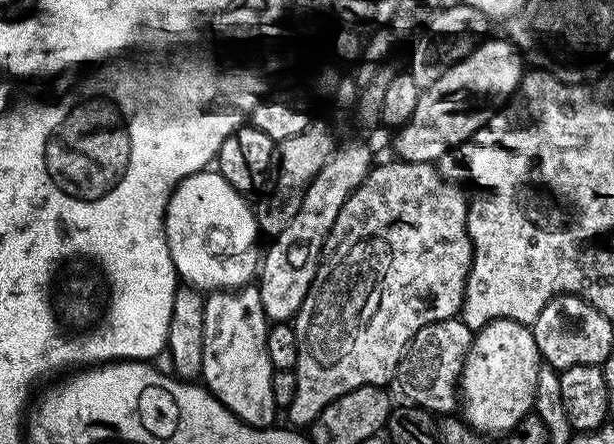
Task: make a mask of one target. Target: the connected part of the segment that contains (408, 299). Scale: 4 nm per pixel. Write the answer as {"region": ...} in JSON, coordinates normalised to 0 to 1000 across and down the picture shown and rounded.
{"region":[[[642,360],[642,372],[621,372],[603,381],[601,392],[585,412],[581,428],[570,439],[565,457],[552,475],[546,502],[539,511],[536,534],[523,568],[523,590],[516,604],[513,628],[500,655],[500,673],[493,673],[493,691],[487,691],[482,714],[474,730],[484,770],[487,773],[487,800],[484,802],[484,869],[480,872],[480,899],[467,917],[471,930],[469,955],[477,962],[502,962],[510,946],[552,890],[565,890],[565,881],[583,876],[593,867],[632,869],[634,856],[645,851],[650,840],[650,824],[660,802],[660,788],[666,784],[671,768],[691,732],[700,732],[710,723],[726,723],[744,714],[751,700],[751,687],[757,680],[757,640],[764,604],[770,590],[770,552],[764,543],[764,525],[759,520],[761,484],[764,482],[764,453],[761,435],[756,435],[736,405],[726,403],[717,387],[710,390],[704,369],[689,363],[655,363]]]}

